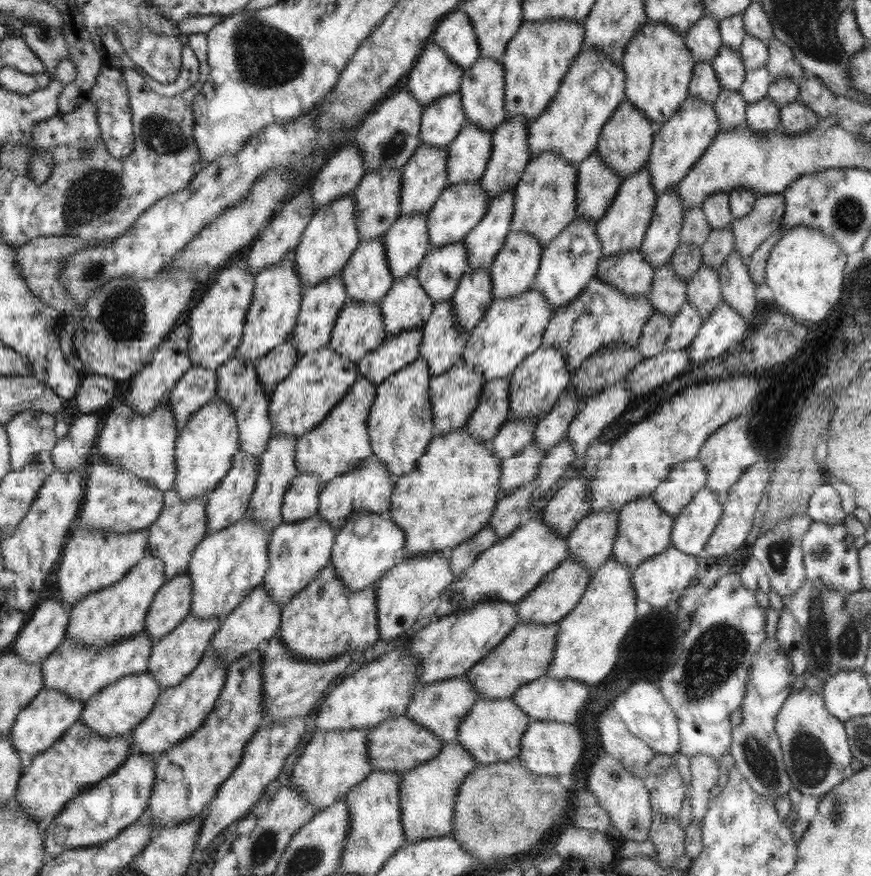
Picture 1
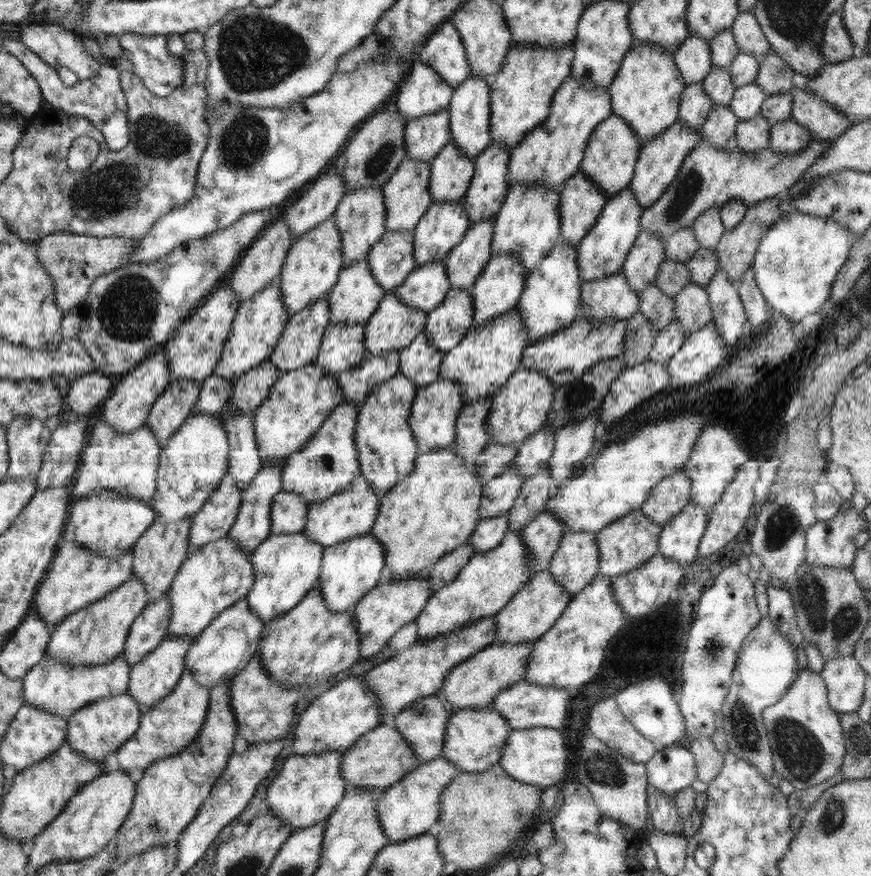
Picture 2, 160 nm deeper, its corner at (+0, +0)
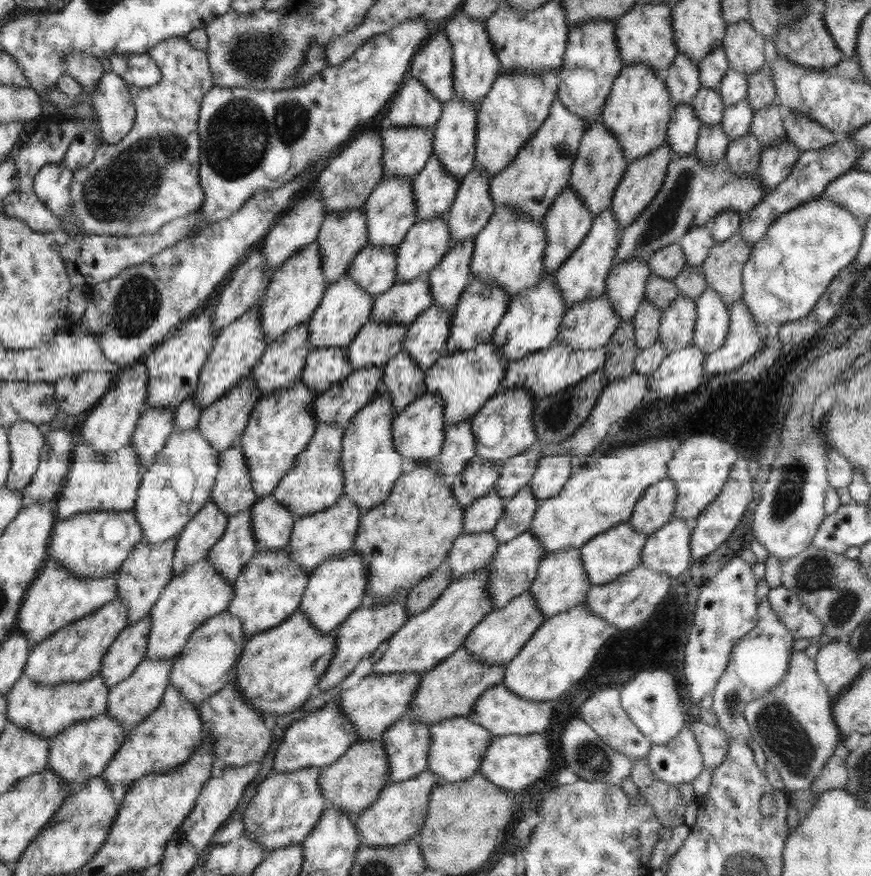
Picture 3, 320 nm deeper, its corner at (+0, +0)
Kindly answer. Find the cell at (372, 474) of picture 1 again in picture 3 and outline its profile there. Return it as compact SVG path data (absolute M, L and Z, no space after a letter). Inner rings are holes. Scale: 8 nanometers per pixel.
M342 496L336 504L320 512L297 517L286 546L289 550L289 557L305 572L311 572L325 560L339 558L341 554L351 552L359 529L361 514L362 510L353 503L352 499Z

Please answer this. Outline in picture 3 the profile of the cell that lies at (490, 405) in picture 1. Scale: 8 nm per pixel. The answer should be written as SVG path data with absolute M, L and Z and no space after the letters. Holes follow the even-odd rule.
M466 421L456 425L445 426L445 439L438 455L439 476L448 479L460 474L476 457L476 441L472 434L472 422Z

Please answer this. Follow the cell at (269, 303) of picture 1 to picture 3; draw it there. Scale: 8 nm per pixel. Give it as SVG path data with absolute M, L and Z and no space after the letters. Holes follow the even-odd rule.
M259 310L252 313L244 313L232 324L225 326L216 336L212 350L208 354L208 360L200 372L200 382L196 388L194 397L200 409L216 402L224 397L234 386L251 375L252 370L260 362L268 346L261 328Z

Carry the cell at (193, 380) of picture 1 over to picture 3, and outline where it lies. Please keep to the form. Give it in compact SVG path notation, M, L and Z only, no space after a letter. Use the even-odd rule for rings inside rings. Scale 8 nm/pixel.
M147 408L144 415L138 420L136 429L131 434L129 445L135 450L137 460L143 475L156 458L156 455L164 448L167 438L176 430L174 425L174 409L150 409Z

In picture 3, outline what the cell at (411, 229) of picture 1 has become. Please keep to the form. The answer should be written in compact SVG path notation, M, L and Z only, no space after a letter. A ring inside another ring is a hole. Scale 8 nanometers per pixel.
M368 244L350 261L345 274L375 297L397 282L395 250L394 246Z

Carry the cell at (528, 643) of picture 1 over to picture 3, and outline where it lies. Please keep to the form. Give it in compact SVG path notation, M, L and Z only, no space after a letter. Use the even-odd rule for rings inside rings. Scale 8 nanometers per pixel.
M462 646L420 677L420 684L409 702L409 714L406 717L430 725L454 716L469 717L480 694L503 682L504 671L505 664L480 662Z

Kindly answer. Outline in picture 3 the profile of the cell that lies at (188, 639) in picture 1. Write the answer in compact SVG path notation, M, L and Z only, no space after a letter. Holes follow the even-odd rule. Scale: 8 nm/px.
M173 658L167 660L144 659L134 669L134 672L122 682L109 688L107 707L105 712L117 718L123 728L132 728L142 722L157 706L160 706L162 696L169 685L169 674L172 670Z

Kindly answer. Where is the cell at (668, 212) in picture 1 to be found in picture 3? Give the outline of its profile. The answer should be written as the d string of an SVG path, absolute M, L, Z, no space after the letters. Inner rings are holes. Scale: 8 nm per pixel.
M639 258L623 260L609 270L604 293L609 296L615 312L621 316L621 322L633 320L645 299L646 281L651 275L646 259Z

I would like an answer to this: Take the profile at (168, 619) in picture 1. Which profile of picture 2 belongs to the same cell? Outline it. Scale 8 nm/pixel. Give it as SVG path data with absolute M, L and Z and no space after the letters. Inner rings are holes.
M165 593L158 602L148 603L135 618L124 643L123 660L130 666L140 662L168 636L169 596Z

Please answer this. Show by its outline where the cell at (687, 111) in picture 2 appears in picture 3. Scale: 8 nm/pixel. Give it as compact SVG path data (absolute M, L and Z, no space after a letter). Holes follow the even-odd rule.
M690 103L674 106L665 140L672 147L672 153L682 156L694 154L700 127L702 127L700 119Z

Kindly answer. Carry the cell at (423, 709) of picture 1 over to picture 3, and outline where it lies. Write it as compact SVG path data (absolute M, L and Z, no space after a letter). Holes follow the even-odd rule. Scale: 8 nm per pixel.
M403 717L383 732L389 782L402 782L427 770L431 743L429 726Z

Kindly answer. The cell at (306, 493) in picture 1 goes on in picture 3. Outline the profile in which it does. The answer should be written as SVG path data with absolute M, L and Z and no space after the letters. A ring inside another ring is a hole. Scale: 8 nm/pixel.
M273 495L258 499L251 506L253 538L258 551L286 547L292 534L295 516Z

